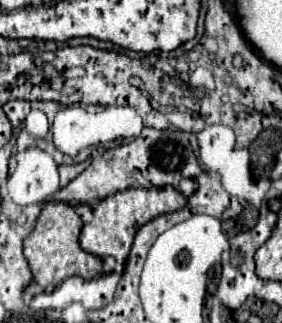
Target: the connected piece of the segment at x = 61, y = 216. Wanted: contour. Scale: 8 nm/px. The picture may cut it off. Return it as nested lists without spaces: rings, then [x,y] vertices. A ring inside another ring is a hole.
[[[49,202],[43,206],[35,230],[25,238],[25,258],[29,262],[29,270],[33,274],[33,280],[45,288],[49,284],[61,284],[69,276],[81,276],[85,280],[93,280],[101,274],[101,258],[87,254],[79,246],[79,234],[81,234],[83,222],[77,216],[77,212],[63,202]]]

